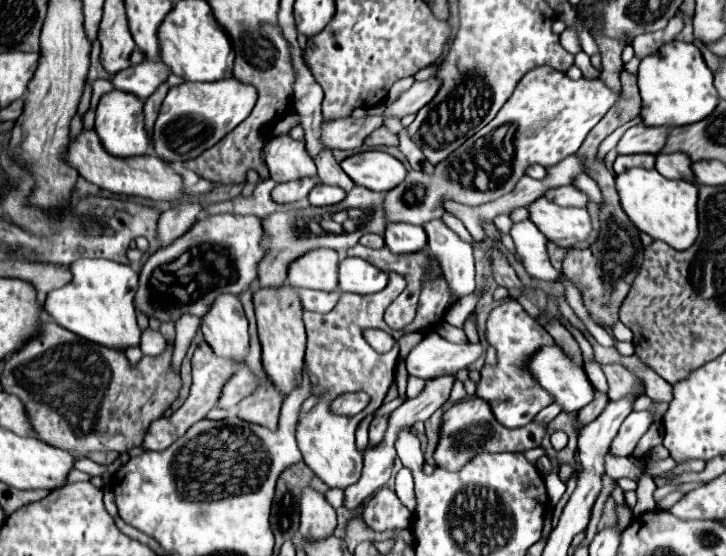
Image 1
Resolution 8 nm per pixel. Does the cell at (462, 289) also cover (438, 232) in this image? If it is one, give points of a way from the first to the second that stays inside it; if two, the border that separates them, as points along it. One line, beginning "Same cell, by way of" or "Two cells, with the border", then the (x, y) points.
Same cell, by way of (458, 282), (451, 237)

